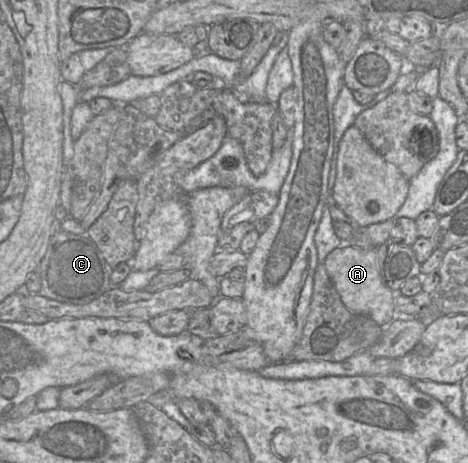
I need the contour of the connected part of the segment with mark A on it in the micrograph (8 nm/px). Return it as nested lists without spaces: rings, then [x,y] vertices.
[[[342,244],[327,255],[324,266],[334,288],[348,310],[370,317],[381,327],[386,327],[397,317],[394,307],[396,293],[386,286],[381,277],[376,249],[362,249]]]

